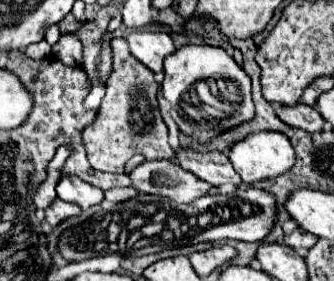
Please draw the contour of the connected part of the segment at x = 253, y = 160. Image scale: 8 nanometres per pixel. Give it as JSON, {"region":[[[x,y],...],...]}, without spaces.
{"region":[[[255,131],[255,133],[247,135],[245,139],[233,141],[227,155],[229,155],[235,171],[241,175],[243,183],[247,183],[247,185],[267,179],[267,177],[281,175],[281,173],[289,171],[295,163],[295,153],[293,153],[291,141],[279,131]]]}

